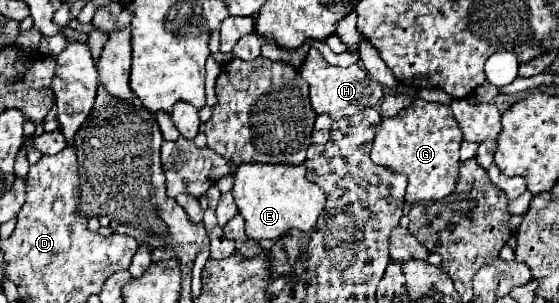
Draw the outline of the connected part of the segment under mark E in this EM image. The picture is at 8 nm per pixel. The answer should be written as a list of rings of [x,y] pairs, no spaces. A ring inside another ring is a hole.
[[[242,163],[236,171],[236,183],[232,195],[236,199],[238,213],[246,221],[248,239],[280,239],[290,229],[310,231],[316,225],[318,215],[324,209],[324,191],[306,179],[304,165],[262,165]]]

